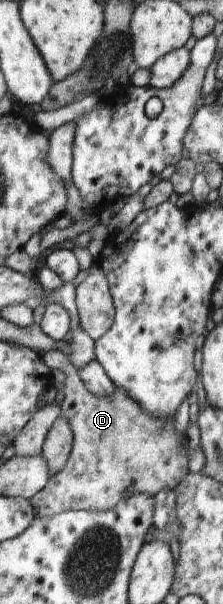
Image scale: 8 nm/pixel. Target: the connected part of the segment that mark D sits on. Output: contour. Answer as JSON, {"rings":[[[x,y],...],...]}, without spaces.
{"rings":[[[58,349],[42,354],[42,359],[51,369],[59,369],[65,373],[60,416],[68,420],[73,433],[73,444],[63,470],[50,476],[47,484],[29,500],[37,517],[56,515],[66,510],[93,513],[106,511],[113,508],[117,501],[128,499],[132,494],[145,493],[155,496],[163,488],[174,490],[184,480],[184,476],[189,472],[189,448],[186,434],[182,436],[175,431],[175,418],[164,419],[147,414],[121,387],[116,387],[110,397],[91,394],[80,379],[78,370],[69,363],[67,354]]]}

